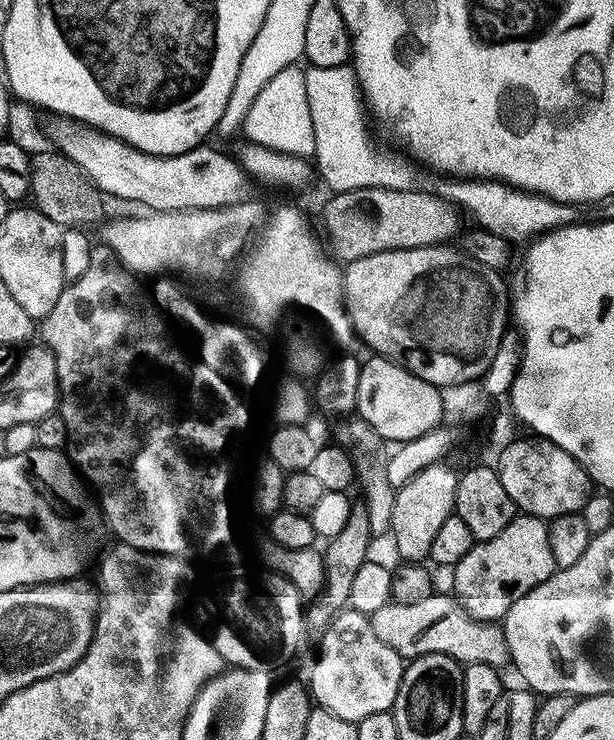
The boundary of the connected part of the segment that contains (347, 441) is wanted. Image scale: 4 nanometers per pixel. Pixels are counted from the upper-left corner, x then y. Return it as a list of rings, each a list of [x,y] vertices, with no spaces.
[[[353,414],[347,418],[341,419],[336,428],[335,443],[350,454],[350,462],[354,462],[355,483],[360,484],[362,503],[366,506],[366,514],[370,514],[370,530],[373,537],[387,537],[392,530],[392,519],[394,518],[394,500],[396,498],[396,489],[390,482],[388,473],[388,457],[390,455],[390,444],[359,416]]]

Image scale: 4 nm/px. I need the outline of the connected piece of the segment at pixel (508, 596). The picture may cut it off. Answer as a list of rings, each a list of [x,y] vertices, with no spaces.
[[[518,514],[494,538],[477,542],[451,569],[455,599],[474,618],[503,621],[504,615],[534,586],[546,582],[558,571],[554,554],[550,551],[548,525],[539,516]]]

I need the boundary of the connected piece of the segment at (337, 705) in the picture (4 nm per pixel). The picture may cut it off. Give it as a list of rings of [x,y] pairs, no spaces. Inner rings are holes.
[[[349,606],[328,621],[328,627],[323,629],[321,636],[324,637],[320,640],[320,657],[312,668],[311,699],[319,707],[338,714],[338,718],[346,718],[353,722],[358,722],[369,714],[389,711],[392,703],[398,698],[406,661],[393,648],[386,646],[386,642],[382,642],[378,634],[374,634],[370,617]]]

